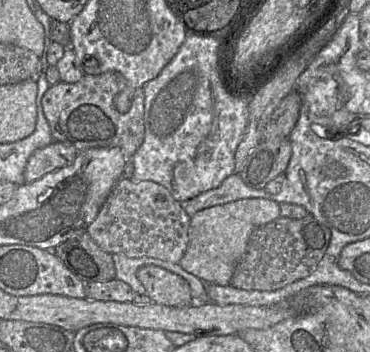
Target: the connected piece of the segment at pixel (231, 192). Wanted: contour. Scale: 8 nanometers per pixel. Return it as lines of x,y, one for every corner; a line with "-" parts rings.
238,173
228,176
218,187
181,202
183,210
191,218
196,212
215,206
246,198
268,198
271,194
265,189
247,186

